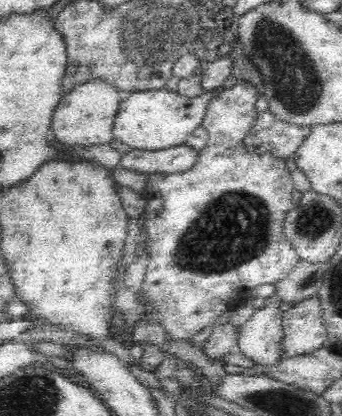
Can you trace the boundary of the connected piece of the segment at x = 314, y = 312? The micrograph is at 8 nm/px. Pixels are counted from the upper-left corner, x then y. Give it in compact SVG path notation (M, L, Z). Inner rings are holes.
M317 293L282 313L281 358L305 356L326 345L326 330L321 315Z

